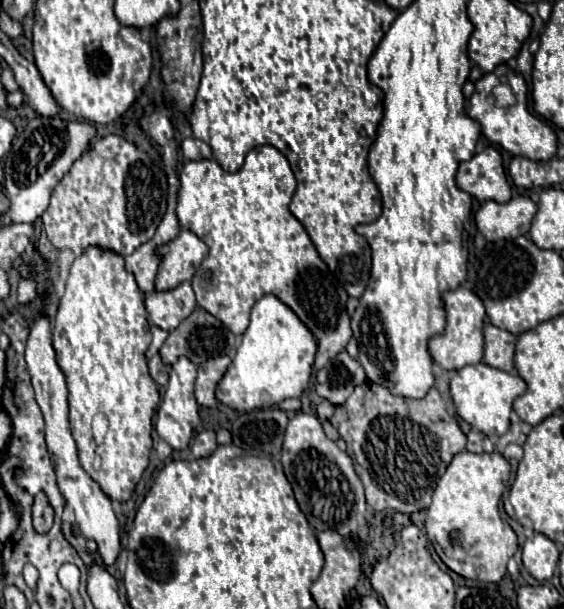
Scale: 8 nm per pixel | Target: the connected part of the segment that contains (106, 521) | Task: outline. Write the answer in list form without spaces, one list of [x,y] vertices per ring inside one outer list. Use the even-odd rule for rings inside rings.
[[[38,317],[32,323],[28,343],[26,343],[26,363],[28,371],[32,375],[32,385],[36,391],[36,401],[42,409],[44,421],[46,421],[46,445],[52,459],[52,465],[56,469],[58,487],[66,499],[66,505],[76,513],[76,525],[82,537],[94,539],[98,545],[98,553],[102,557],[102,563],[106,567],[112,567],[122,551],[120,547],[120,525],[112,509],[112,501],[102,493],[96,481],[90,479],[90,475],[80,467],[78,463],[78,451],[76,441],[70,433],[70,421],[68,421],[68,389],[66,389],[66,377],[56,365],[54,349],[52,349],[52,333],[50,323],[46,317]]]

